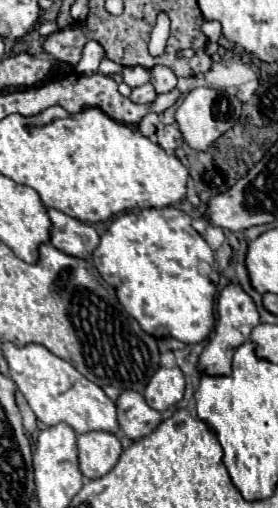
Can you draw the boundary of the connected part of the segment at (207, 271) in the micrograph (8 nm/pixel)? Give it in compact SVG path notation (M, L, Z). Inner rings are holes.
M176 207L122 213L110 223L108 231L100 237L98 249L94 251L94 265L102 279L116 289L118 301L140 323L142 331L156 339L174 337L182 343L200 343L214 329L214 295L218 285L214 251L190 223L192 219L188 213Z

